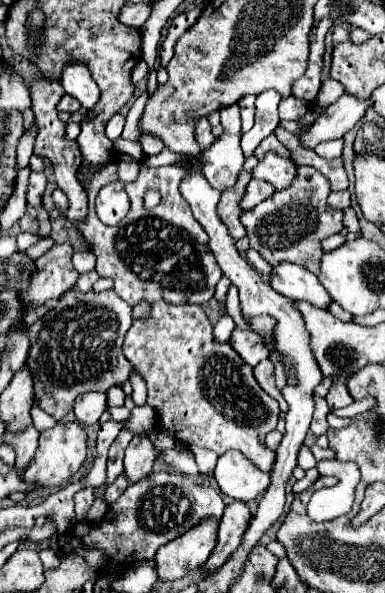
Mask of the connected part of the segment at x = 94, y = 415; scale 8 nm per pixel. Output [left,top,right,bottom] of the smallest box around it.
[75,392,107,426]

